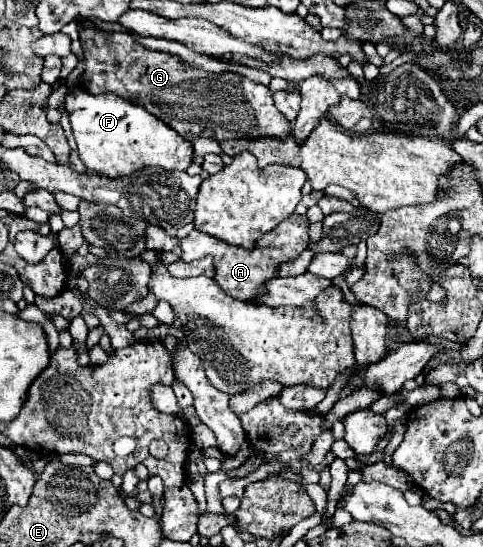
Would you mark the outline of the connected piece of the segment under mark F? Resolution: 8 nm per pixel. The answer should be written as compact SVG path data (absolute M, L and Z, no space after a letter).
M73 90L65 98L65 110L71 118L71 130L77 142L79 158L89 170L95 170L107 178L131 174L147 166L187 170L193 160L193 146L189 140L167 128L167 124L145 112L145 108L139 104L131 104L119 96L89 96L83 90Z

